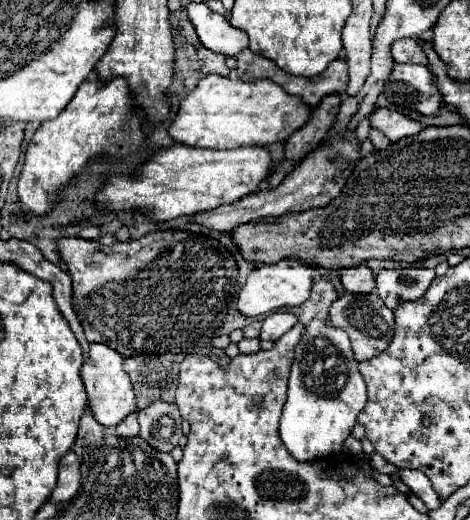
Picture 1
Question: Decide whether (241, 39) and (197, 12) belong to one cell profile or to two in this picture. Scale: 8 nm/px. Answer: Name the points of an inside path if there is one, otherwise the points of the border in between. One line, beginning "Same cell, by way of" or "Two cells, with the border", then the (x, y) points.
Same cell, by way of (232, 35)

